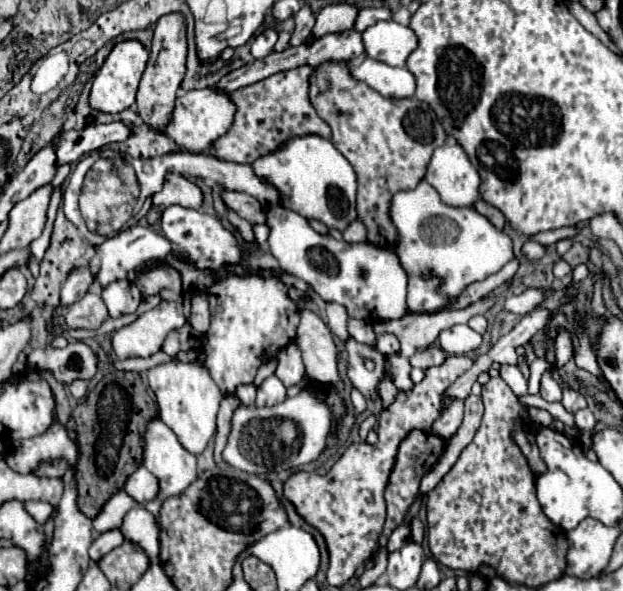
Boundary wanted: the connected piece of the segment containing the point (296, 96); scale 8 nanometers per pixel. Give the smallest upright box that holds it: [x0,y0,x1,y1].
[213,67,331,163]

